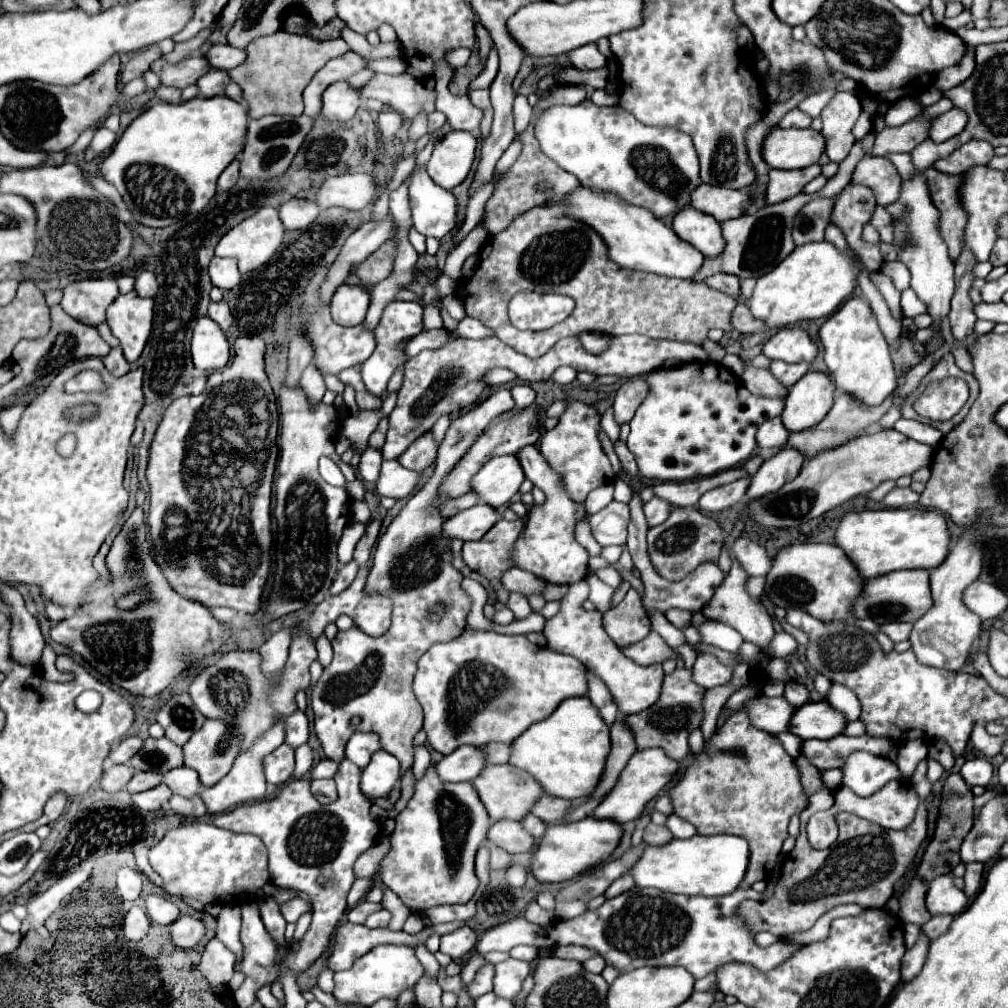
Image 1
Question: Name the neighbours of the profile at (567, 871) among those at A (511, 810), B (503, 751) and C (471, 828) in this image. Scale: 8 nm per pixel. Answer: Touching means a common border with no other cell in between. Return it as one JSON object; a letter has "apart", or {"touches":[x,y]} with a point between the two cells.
{"A":"apart","B":"apart","C":"apart"}

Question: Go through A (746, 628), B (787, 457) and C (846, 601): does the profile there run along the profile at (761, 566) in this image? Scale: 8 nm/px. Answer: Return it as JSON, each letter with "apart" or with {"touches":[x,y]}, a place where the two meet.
{"A":{"touches":[738,561]},"B":"apart","C":{"touches":[770,567]}}

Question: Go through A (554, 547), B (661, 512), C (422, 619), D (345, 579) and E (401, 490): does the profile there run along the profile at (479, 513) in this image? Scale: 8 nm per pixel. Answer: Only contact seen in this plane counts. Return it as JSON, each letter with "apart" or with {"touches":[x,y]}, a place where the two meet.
{"A":"apart","B":"apart","C":{"touches":[443,532]},"D":"apart","E":"apart"}

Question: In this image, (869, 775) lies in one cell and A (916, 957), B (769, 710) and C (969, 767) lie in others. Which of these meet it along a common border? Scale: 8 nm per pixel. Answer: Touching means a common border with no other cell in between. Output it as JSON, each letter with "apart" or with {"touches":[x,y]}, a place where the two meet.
{"A":"apart","B":"apart","C":"apart"}

